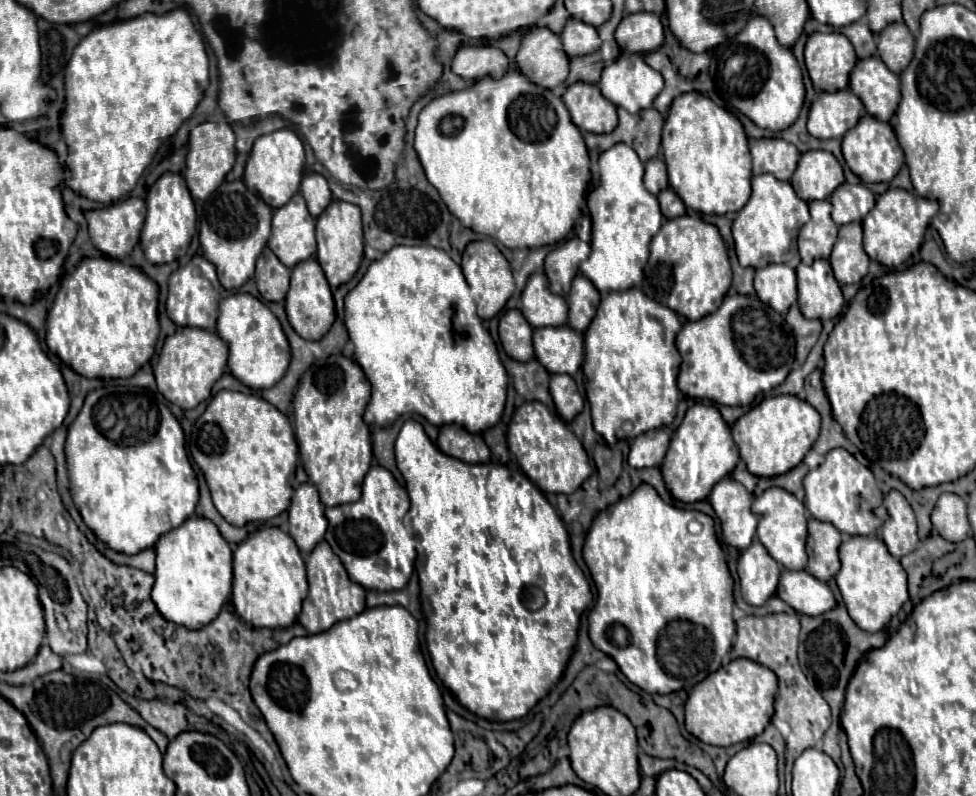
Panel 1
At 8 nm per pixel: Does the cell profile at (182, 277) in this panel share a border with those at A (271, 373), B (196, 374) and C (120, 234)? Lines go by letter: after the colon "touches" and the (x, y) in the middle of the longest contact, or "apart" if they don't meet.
A: touches (218, 314)
B: touches (196, 327)
C: apart

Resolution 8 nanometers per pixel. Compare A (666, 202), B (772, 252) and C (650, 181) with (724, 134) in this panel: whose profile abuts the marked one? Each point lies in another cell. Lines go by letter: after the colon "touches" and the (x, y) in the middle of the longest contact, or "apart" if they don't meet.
A: touches (679, 197)
B: touches (749, 196)
C: touches (666, 170)

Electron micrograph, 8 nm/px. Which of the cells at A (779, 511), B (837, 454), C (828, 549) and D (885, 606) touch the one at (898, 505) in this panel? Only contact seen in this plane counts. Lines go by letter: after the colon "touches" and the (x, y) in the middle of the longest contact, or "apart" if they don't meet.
A: apart
B: touches (880, 514)
C: apart
D: touches (886, 547)

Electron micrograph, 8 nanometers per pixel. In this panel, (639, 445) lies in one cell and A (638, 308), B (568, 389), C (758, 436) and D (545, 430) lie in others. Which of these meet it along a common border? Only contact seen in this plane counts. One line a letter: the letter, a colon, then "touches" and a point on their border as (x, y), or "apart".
A: touches (645, 432)
B: apart
C: apart
D: apart

